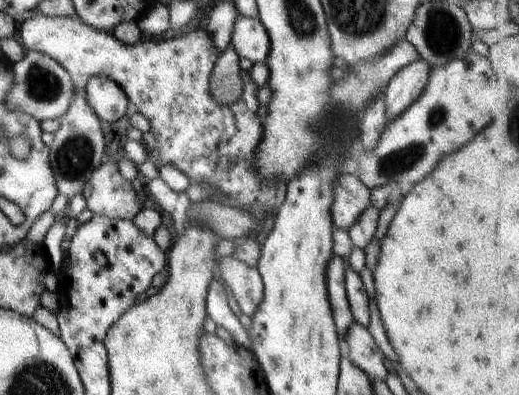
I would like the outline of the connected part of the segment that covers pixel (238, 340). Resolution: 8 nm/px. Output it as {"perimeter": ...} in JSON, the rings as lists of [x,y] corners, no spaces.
{"perimeter":[[[212,283],[209,286],[207,302],[208,304],[205,306],[207,317],[212,318],[217,327],[223,327],[226,331],[230,332],[234,336],[235,344],[238,347],[250,351],[251,340],[239,319],[230,310],[226,295],[219,285]]]}

